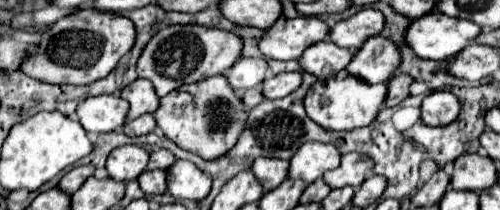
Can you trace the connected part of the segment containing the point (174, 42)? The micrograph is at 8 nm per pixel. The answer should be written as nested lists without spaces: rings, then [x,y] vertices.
[[[171,24],[171,26],[161,28],[147,42],[137,62],[137,74],[139,78],[151,80],[151,84],[155,86],[155,92],[159,94],[159,98],[163,98],[169,92],[177,90],[179,86],[223,74],[223,70],[235,64],[241,52],[241,46],[243,46],[241,38],[227,30],[223,32],[223,30],[211,30],[205,26]]]

